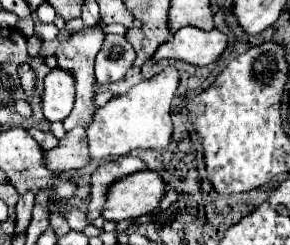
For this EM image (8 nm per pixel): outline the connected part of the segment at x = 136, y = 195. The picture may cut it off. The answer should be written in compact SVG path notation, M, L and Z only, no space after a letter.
M149 169L117 179L105 199L103 217L107 221L123 221L153 211L165 195L165 183L159 173Z

